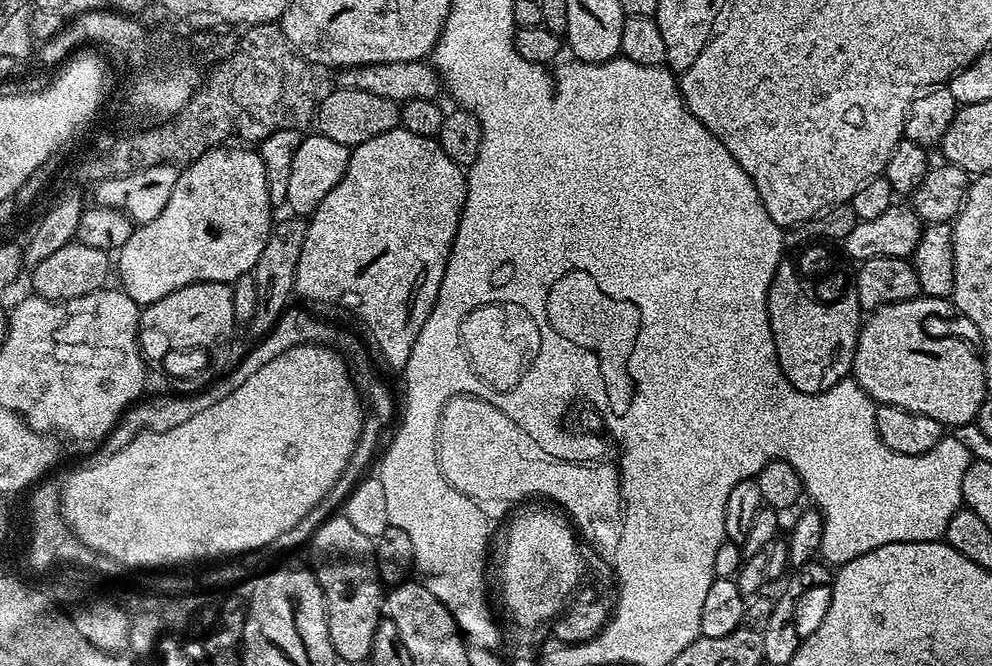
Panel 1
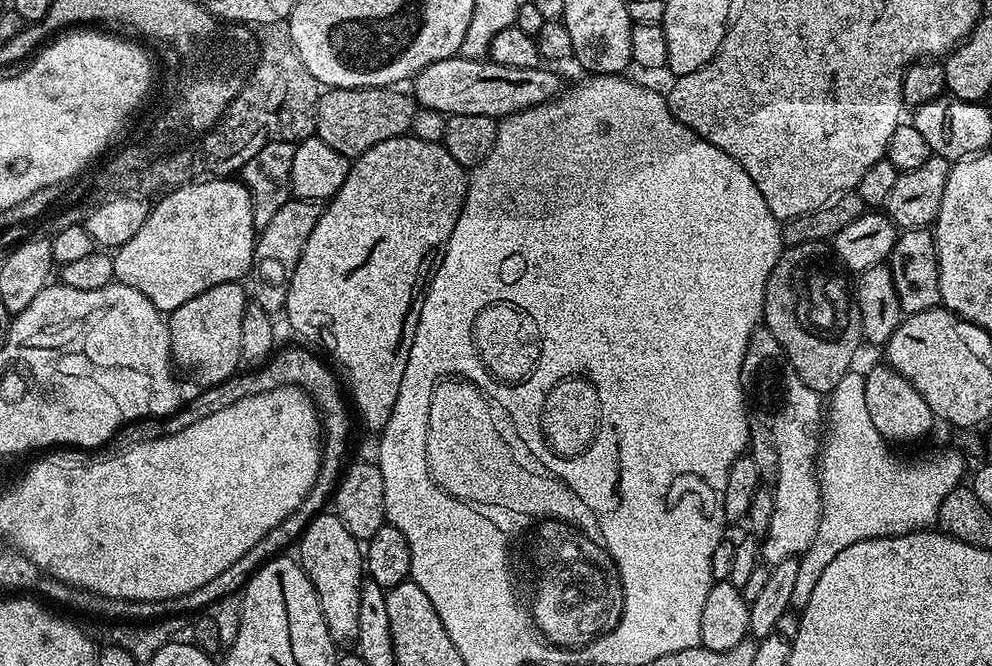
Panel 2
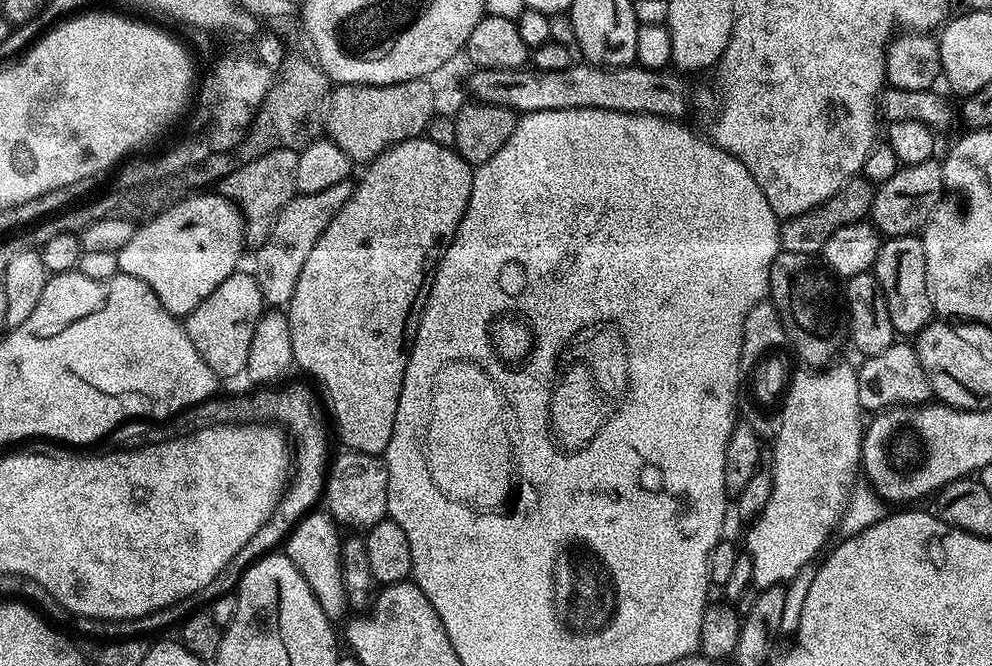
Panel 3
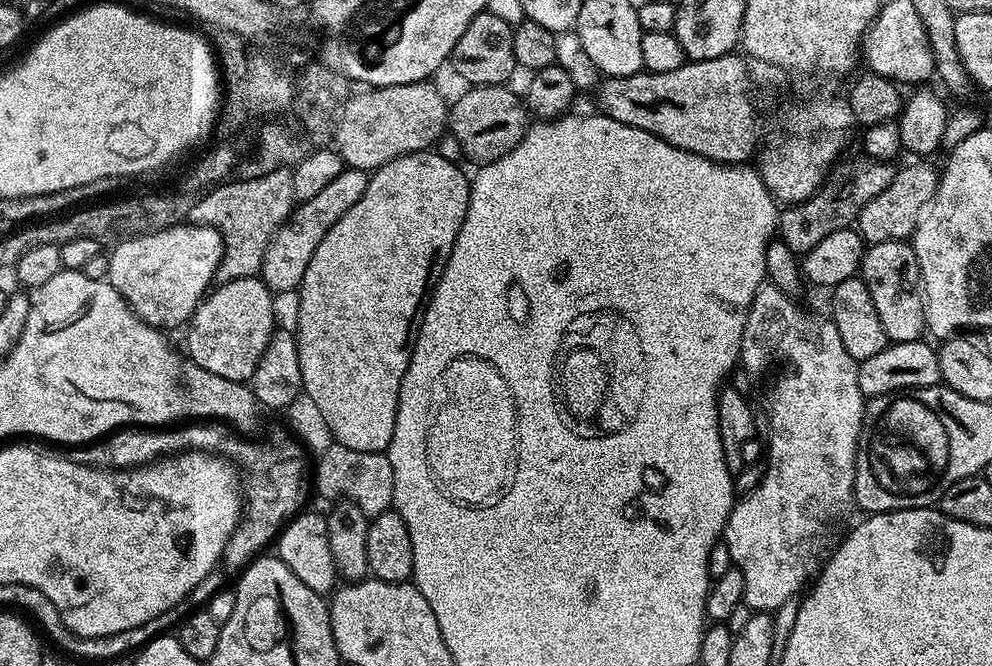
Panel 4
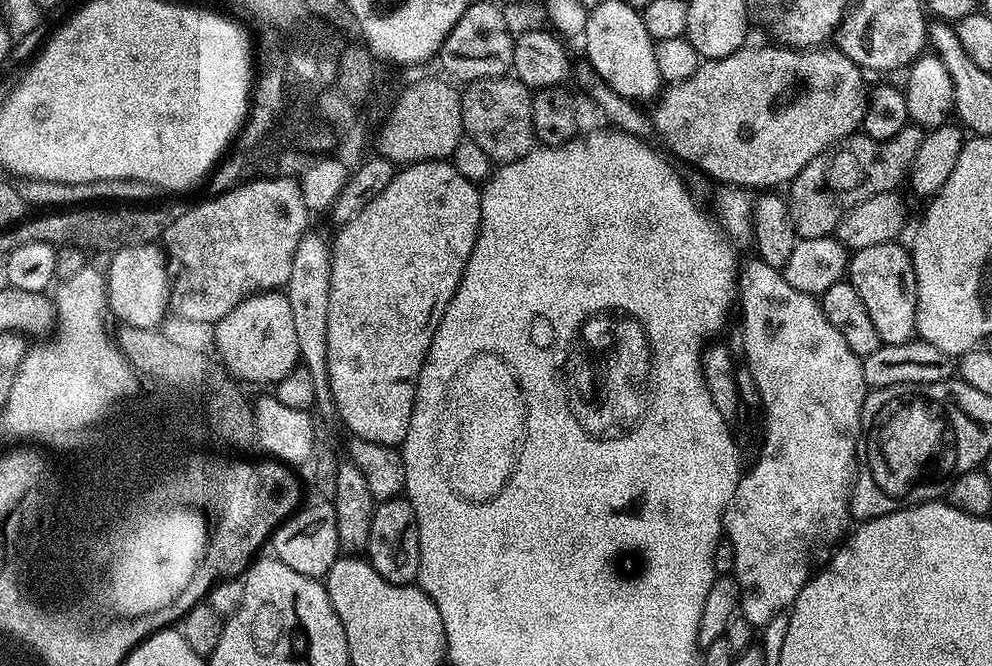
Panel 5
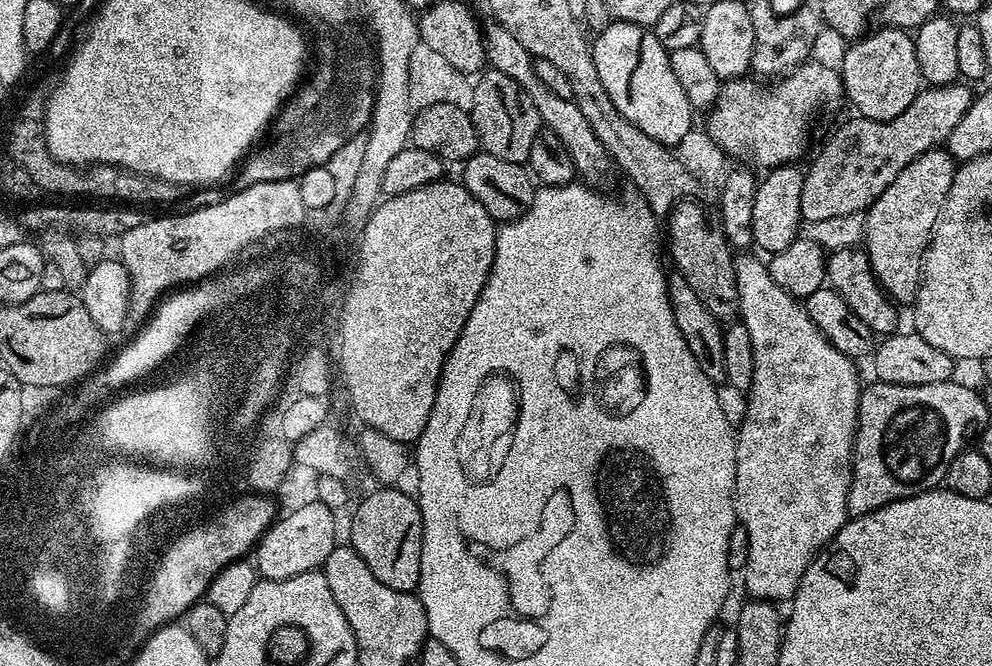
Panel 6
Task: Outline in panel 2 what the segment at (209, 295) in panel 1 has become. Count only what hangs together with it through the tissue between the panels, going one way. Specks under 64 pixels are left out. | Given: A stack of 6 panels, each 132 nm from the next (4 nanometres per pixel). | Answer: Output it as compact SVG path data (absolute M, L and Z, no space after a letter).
M233 282L210 286L210 290L198 294L198 298L190 298L190 302L182 302L182 306L167 313L172 355L179 363L181 360L184 364L196 364L201 385L220 384L235 376L241 367L242 314L248 303L250 296L245 285Z

